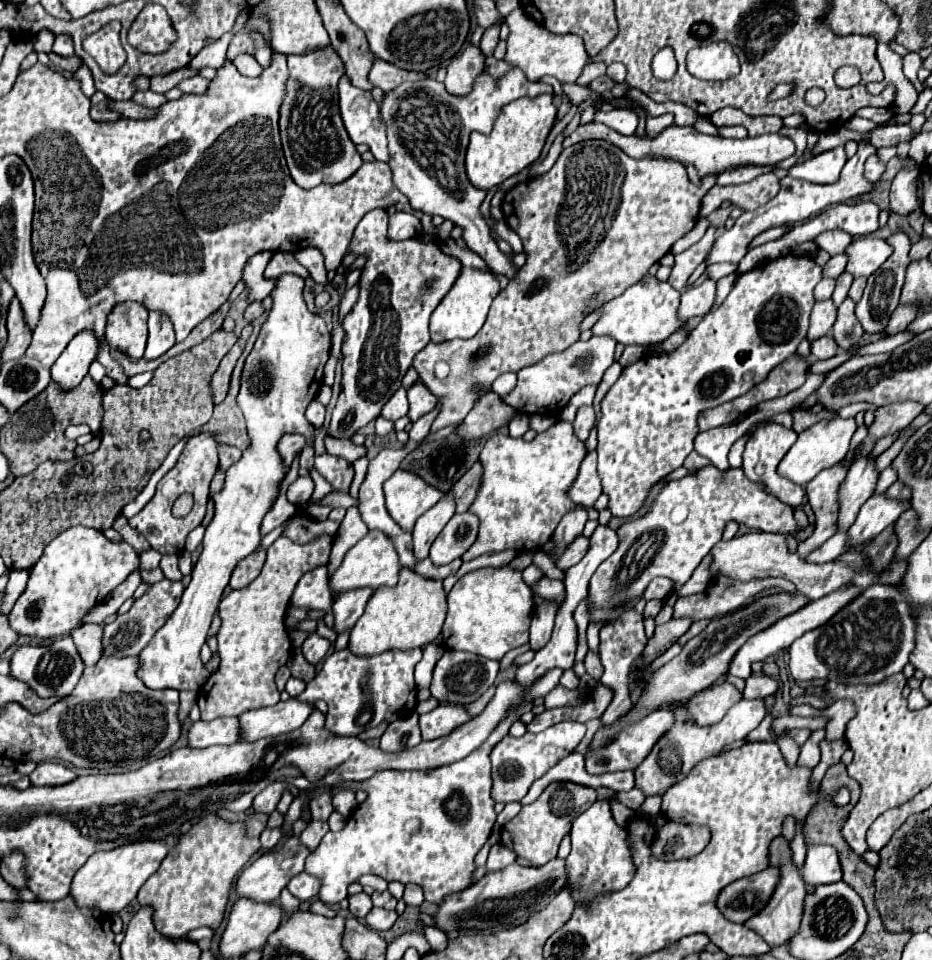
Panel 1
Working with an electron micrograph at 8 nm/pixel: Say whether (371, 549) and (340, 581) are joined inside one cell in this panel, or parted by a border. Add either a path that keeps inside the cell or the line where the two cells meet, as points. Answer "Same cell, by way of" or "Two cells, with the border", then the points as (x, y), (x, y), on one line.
Same cell, by way of (348, 582)

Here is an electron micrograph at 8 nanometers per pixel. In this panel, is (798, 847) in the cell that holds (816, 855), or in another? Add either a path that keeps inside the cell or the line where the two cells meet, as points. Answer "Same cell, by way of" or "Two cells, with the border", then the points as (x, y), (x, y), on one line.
Two cells, with the border (801, 870), (805, 863), (804, 861), (807, 856), (808, 847)

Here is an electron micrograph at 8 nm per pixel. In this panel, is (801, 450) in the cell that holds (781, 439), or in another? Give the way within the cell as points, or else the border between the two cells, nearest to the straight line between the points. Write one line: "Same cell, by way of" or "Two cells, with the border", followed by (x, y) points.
Two cells, with the border (798, 435), (797, 441), (791, 446), (787, 455), (779, 464), (778, 473), (785, 478), (789, 478), (795, 484), (806, 485)

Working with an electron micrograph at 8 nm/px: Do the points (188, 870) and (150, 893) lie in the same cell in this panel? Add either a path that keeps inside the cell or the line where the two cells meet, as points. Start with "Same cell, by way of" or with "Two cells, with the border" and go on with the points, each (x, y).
Same cell, by way of (164, 892), (151, 896)

